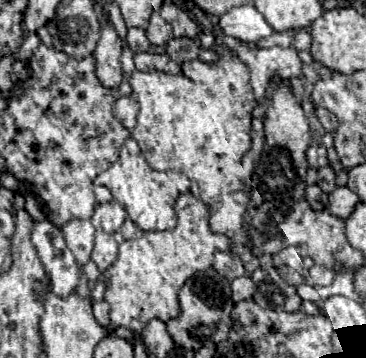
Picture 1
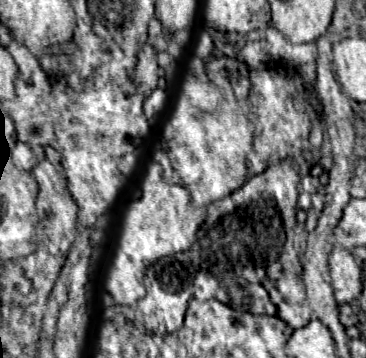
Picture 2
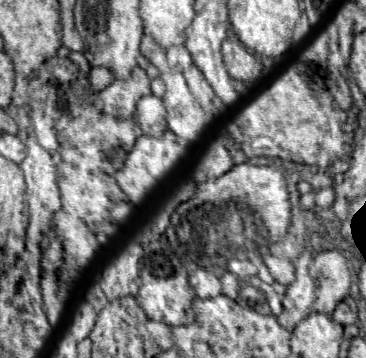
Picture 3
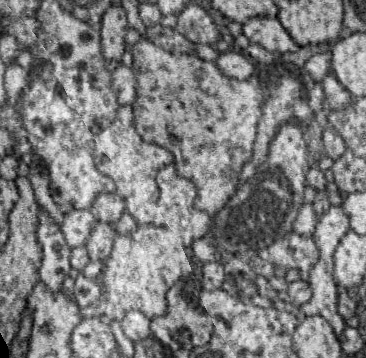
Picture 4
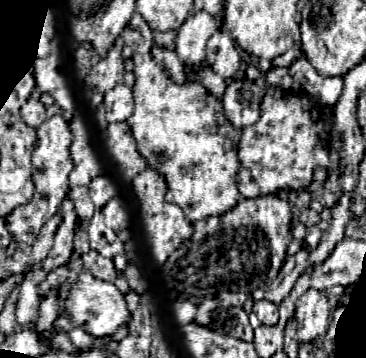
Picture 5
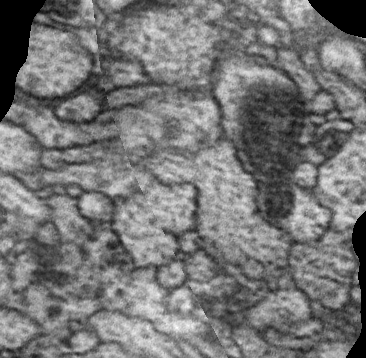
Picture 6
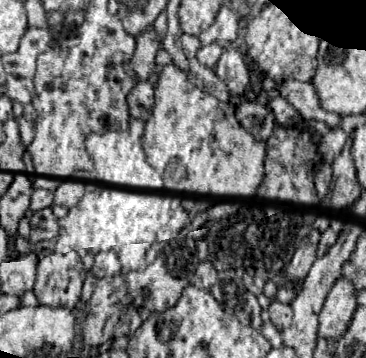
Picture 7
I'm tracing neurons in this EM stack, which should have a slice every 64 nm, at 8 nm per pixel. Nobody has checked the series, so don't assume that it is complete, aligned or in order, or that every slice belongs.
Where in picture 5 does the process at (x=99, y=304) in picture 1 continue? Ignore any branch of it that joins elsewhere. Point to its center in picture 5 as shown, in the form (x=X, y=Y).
(x=102, y=239)

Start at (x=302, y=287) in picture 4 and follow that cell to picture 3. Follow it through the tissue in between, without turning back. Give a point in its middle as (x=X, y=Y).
(x=282, y=270)

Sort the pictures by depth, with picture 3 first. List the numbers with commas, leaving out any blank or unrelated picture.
3, 6, 5, 2, 7, 4, 1

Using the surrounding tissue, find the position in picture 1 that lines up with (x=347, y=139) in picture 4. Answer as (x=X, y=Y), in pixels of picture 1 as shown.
(x=342, y=114)

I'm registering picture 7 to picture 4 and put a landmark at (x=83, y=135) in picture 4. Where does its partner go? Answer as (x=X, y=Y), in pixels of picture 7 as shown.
(x=81, y=104)

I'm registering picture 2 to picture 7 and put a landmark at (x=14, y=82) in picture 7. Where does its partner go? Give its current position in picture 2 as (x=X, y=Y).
(x=22, y=128)

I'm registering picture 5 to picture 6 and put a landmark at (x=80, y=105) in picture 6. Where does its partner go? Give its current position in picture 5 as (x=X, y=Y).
(x=227, y=57)

